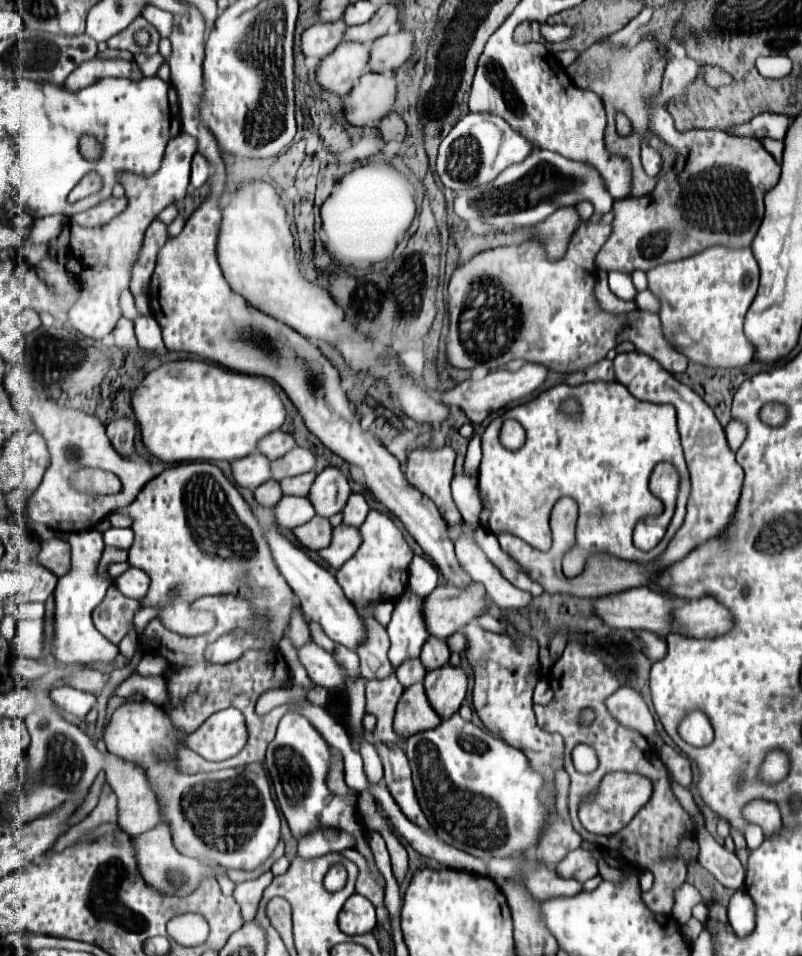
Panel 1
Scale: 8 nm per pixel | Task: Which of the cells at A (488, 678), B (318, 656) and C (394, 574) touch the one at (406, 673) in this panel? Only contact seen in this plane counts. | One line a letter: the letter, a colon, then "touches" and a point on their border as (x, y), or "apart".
A: apart
B: apart
C: apart

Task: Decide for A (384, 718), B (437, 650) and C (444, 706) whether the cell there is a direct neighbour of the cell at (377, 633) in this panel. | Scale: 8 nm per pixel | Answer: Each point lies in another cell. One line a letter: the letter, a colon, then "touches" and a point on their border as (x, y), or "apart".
A: touches (379, 678)
B: apart
C: apart

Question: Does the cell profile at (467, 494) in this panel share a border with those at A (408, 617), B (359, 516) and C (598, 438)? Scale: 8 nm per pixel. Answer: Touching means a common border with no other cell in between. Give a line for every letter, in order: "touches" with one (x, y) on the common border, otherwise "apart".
A: apart
B: apart
C: touches (480, 499)

